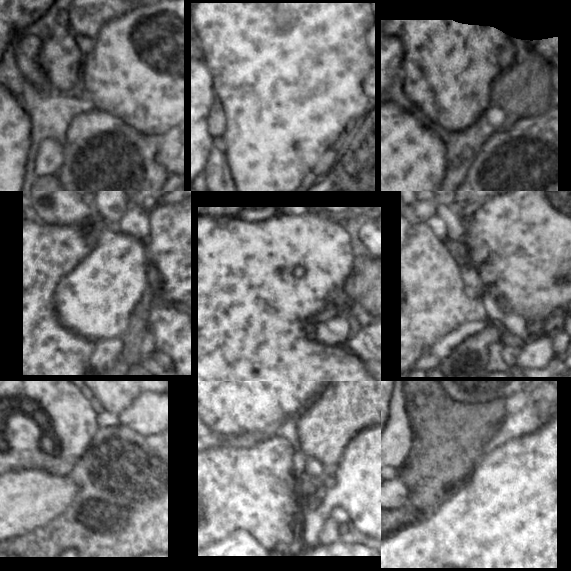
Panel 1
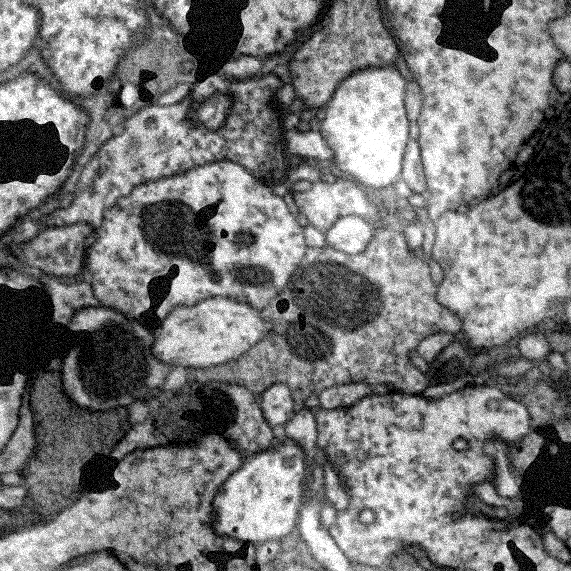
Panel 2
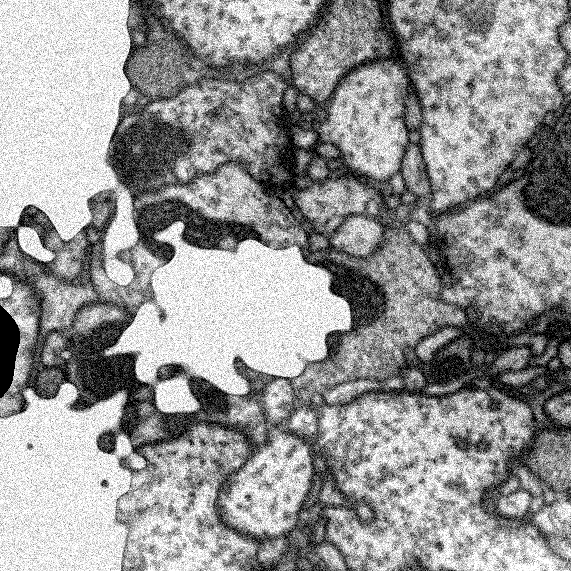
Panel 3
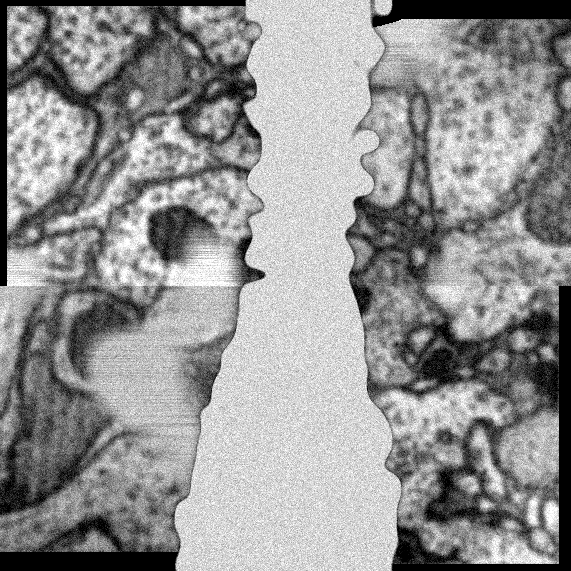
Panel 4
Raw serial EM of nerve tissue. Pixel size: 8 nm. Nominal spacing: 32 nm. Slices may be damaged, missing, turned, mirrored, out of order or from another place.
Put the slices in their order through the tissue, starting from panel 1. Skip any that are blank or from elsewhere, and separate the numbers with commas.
1, 3, 2, 4

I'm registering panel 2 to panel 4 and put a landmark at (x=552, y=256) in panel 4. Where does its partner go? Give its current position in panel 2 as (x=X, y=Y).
(x=546, y=238)

